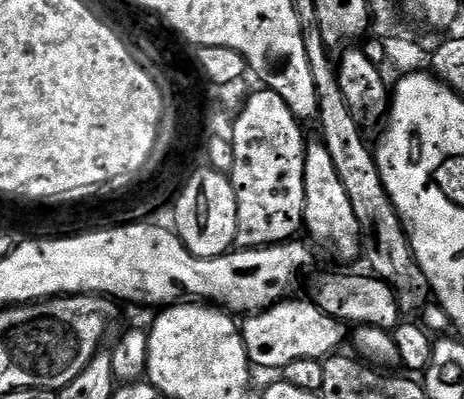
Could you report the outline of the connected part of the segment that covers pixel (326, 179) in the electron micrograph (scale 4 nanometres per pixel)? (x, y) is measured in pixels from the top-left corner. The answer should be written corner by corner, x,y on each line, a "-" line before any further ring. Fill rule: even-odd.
322,142
308,143
307,157
305,158
305,218
303,219
306,235
320,240
331,252
336,252
343,260
360,259
361,256
361,231
357,214
353,210
353,202
349,200
349,194
345,194
345,186
341,184
341,178
337,176
337,170
333,164
333,157

